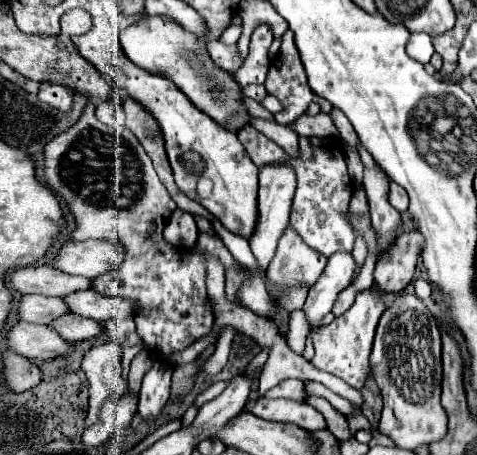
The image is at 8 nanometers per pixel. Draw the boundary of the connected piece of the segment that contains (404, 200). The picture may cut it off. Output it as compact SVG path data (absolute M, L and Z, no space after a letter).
M391 183L391 189L389 189L389 201L391 201L391 205L397 207L401 213L407 211L407 207L409 207L407 191L405 191L401 185L397 185L397 183Z

